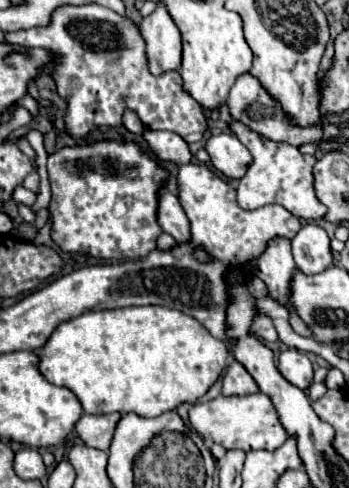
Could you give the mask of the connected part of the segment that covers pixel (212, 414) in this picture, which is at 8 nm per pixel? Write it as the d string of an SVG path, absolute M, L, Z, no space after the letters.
M254 393L246 397L218 395L212 401L196 403L190 409L190 425L202 437L220 443L224 449L240 449L246 453L254 449L274 451L288 439L288 433L280 425L280 417L276 413L276 407L272 405L272 399L264 393Z

